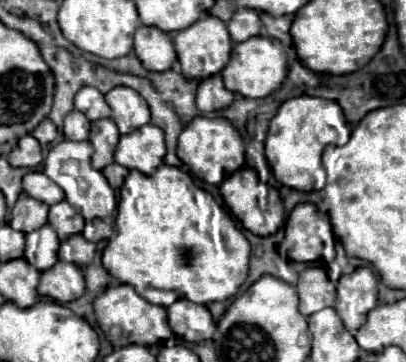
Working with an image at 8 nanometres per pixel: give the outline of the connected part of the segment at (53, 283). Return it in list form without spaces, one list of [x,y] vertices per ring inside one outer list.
[[[56,262],[50,270],[42,272],[38,294],[48,296],[60,304],[80,298],[84,294],[82,268],[68,264],[68,262]]]

